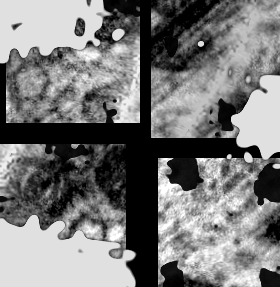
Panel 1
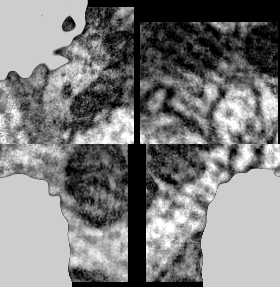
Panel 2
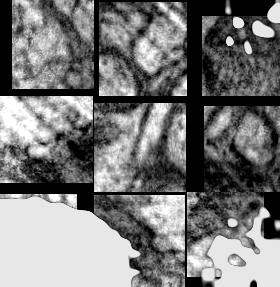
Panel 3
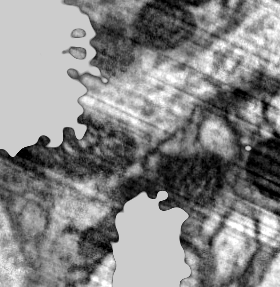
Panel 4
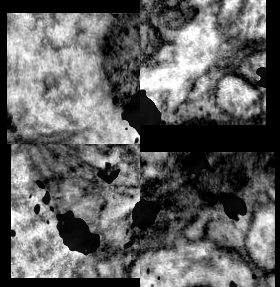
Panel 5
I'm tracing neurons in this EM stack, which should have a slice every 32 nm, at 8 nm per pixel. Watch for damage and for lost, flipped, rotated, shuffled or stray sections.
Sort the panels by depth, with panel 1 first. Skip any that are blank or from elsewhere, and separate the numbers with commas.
1, 4, 2, 5, 3

